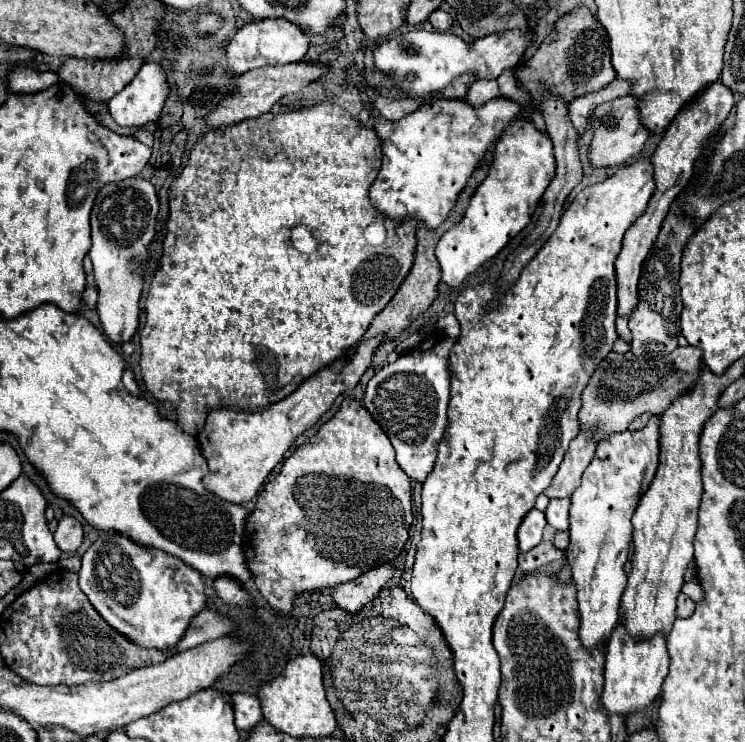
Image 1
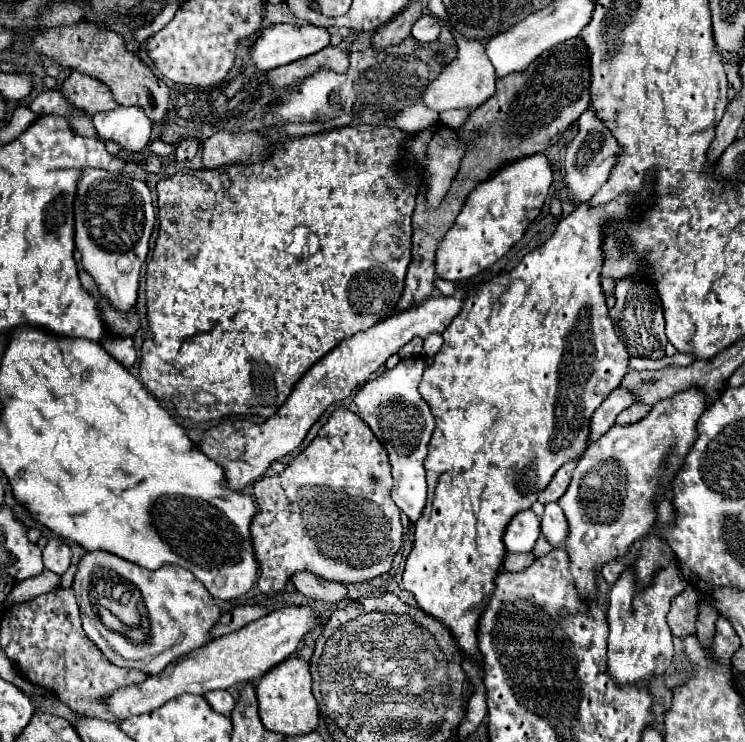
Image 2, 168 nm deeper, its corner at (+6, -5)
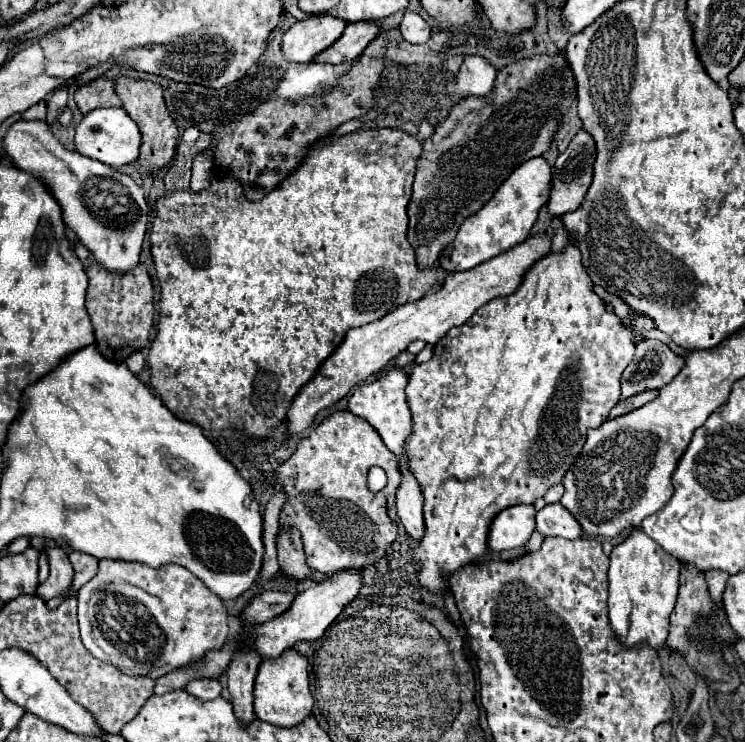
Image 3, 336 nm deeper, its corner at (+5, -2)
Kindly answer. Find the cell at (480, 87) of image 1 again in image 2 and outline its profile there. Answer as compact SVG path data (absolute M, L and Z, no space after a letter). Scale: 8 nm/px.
M459 109L459 111L443 111L441 115L439 115L439 121L443 123L447 123L449 127L455 127L455 129L459 129L459 125L463 125L463 121L467 121L467 117L469 117L469 113L471 113L473 109Z

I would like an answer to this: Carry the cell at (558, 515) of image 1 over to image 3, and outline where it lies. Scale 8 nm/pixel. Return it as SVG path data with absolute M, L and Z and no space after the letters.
M562 504L544 506L536 514L536 530L542 536L562 536L568 540L576 540L582 536L578 520Z

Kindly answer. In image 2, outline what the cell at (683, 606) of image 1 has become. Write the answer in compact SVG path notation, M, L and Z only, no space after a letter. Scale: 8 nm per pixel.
M687 589L671 601L667 623L675 637L685 637L689 633L695 633L697 601L699 601L699 593L687 593Z

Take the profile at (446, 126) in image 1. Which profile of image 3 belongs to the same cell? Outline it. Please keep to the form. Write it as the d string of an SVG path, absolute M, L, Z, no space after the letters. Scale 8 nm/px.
M532 158L524 162L516 172L510 174L508 180L504 180L504 186L496 190L496 194L490 198L490 202L480 208L472 218L464 220L464 224L458 230L458 236L452 242L452 248L446 248L440 254L440 266L446 272L462 272L470 270L510 248L516 244L522 244L534 222L538 220L540 208L548 202L552 185L552 167L544 158Z

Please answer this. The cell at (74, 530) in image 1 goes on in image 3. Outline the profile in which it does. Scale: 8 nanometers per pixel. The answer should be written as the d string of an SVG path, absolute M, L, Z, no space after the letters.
M48 548L48 562L50 562L50 576L46 582L38 586L38 596L48 602L50 598L68 594L72 588L72 578L74 578L74 568L62 548Z

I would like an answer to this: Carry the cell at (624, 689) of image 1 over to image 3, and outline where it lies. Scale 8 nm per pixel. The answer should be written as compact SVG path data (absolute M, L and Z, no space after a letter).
M640 528L632 530L632 534L622 544L614 546L608 570L610 580L608 610L614 634L626 646L632 648L640 642L648 642L654 650L666 646L668 614L674 610L680 566L682 566L680 560L666 554L662 546L648 538Z

